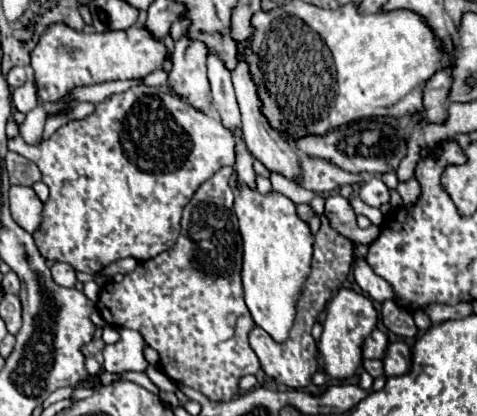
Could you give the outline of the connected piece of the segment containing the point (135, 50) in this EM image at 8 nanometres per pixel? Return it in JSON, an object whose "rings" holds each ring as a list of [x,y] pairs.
{"rings":[[[62,22],[50,24],[34,50],[30,52],[30,66],[34,70],[38,102],[66,102],[76,88],[92,86],[110,80],[144,78],[150,72],[162,68],[170,70],[172,64],[166,58],[166,46],[156,42],[144,26],[130,26],[128,30],[86,32],[74,30]]]}

